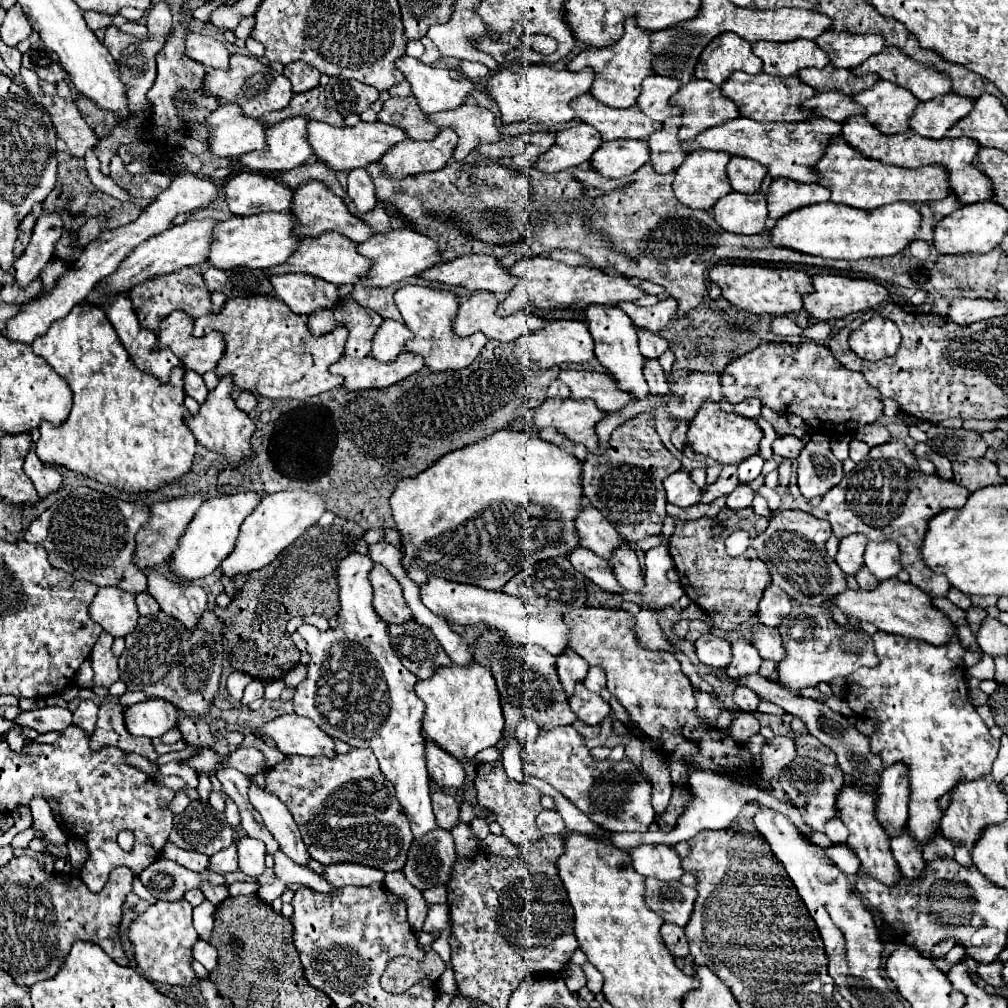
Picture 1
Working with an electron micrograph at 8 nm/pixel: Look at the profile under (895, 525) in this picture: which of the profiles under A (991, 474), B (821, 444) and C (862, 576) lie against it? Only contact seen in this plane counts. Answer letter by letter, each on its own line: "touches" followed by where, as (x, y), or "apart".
A: touches (961, 485)
B: touches (834, 486)
C: apart

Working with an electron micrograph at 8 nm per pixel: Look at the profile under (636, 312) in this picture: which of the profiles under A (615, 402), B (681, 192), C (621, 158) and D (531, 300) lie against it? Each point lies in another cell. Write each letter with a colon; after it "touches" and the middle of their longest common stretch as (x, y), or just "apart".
A: apart
B: apart
C: apart
D: touches (624, 301)

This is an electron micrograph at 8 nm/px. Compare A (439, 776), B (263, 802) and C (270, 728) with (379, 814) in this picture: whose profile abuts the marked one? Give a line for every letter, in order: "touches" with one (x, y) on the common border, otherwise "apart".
A: apart
B: touches (293, 818)
C: touches (311, 756)

